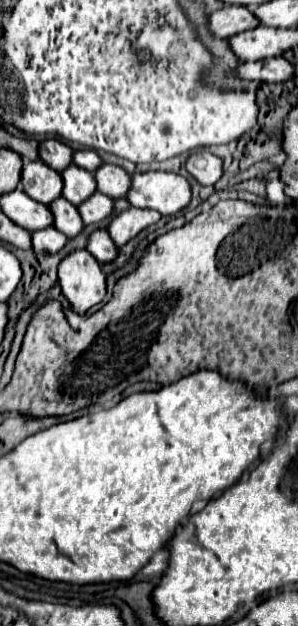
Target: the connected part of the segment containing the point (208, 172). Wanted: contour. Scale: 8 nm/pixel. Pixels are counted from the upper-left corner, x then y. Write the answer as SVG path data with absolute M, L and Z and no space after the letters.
M196 151L188 157L186 171L200 185L214 185L222 177L222 159L208 151Z

